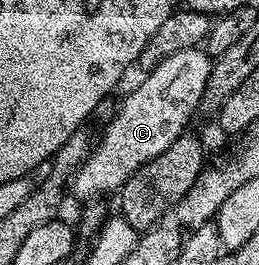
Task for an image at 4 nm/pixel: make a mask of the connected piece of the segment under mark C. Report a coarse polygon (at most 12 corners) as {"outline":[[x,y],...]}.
{"outline":[[178,50],[125,98],[70,192],[120,188],[185,135],[213,57]]}

